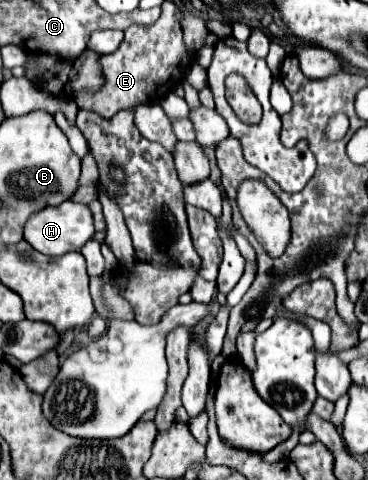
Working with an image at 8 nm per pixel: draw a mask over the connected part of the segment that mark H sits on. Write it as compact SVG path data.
M66 200L60 206L46 206L44 210L32 214L24 226L24 240L38 252L46 256L62 256L72 250L80 250L94 234L92 212L88 206Z

